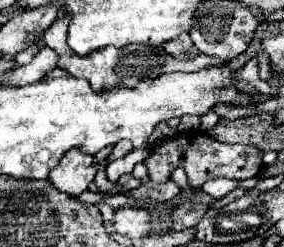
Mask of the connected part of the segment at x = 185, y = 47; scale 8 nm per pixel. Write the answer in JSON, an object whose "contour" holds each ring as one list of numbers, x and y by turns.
{"contour":[[186,32,180,34,178,38,166,42,164,50,166,50,166,54,170,54,170,56,174,56,178,60,192,60,192,58,196,58,200,54,198,48,194,48,194,44,192,44,192,40,190,40,190,36]]}

